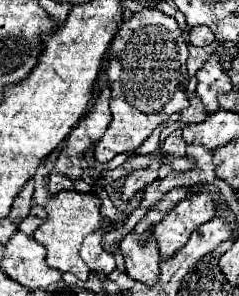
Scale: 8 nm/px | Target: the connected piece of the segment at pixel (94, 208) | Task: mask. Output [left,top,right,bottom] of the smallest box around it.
[33,190,101,280]

